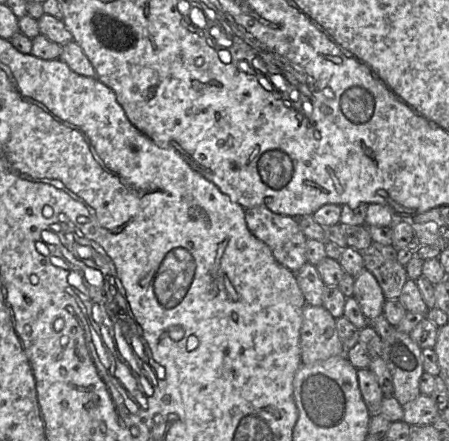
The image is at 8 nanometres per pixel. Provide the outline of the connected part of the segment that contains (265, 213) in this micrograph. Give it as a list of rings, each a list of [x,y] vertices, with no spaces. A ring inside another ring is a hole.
[[[253,207],[245,210],[245,220],[249,230],[263,241],[272,251],[276,261],[292,272],[297,272],[305,263],[307,237],[297,219],[274,213],[266,207]]]

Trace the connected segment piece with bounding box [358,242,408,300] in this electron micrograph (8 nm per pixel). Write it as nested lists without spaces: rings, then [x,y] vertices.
[[[372,242],[358,251],[363,257],[364,268],[376,278],[386,300],[399,298],[408,276],[405,267],[397,260],[396,249],[392,245]]]

